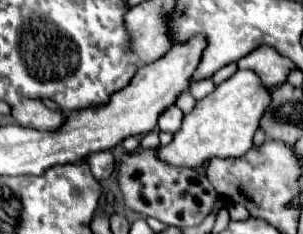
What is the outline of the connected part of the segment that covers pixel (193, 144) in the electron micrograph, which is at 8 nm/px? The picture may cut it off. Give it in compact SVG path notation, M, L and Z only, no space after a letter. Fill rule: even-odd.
M237 70L229 80L195 104L195 108L183 118L173 140L157 148L157 158L171 166L201 168L211 158L243 156L251 148L253 134L259 128L261 114L267 106L269 92L261 86L259 78L251 70Z

